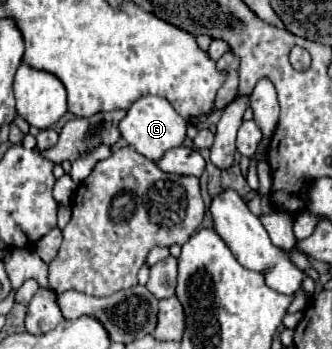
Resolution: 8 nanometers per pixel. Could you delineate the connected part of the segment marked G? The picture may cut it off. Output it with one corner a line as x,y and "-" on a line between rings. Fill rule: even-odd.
144,96
138,102
134,102
132,108
126,112
126,118
120,122
120,134
144,158
158,162
160,156
168,152
168,148
182,146
186,138
186,120
172,108
168,100
158,96

